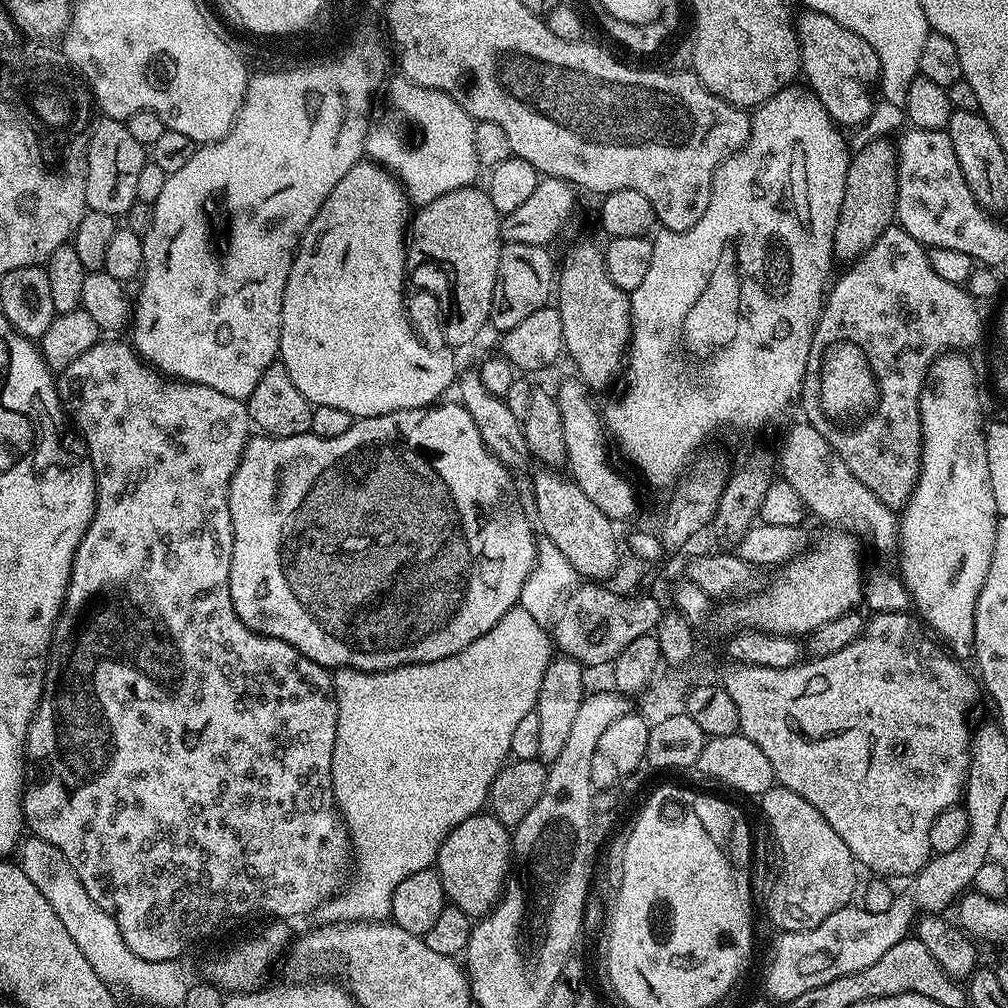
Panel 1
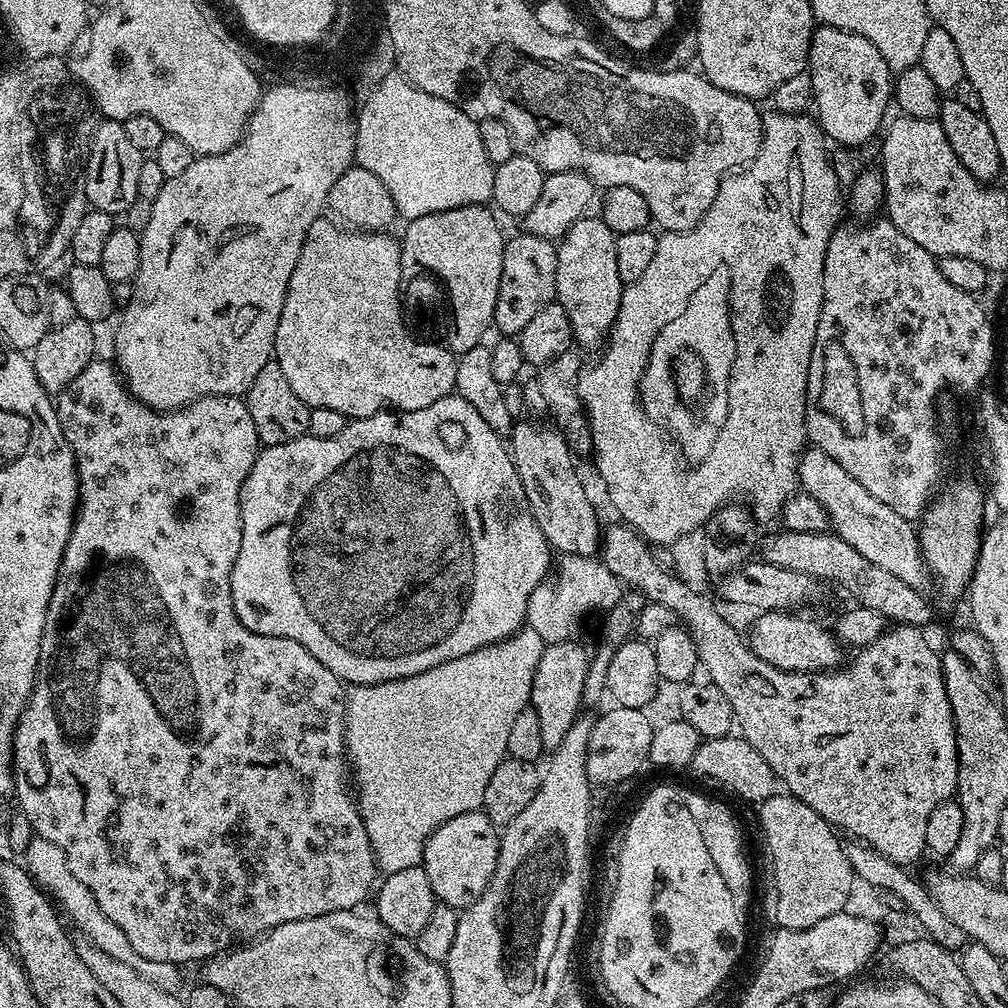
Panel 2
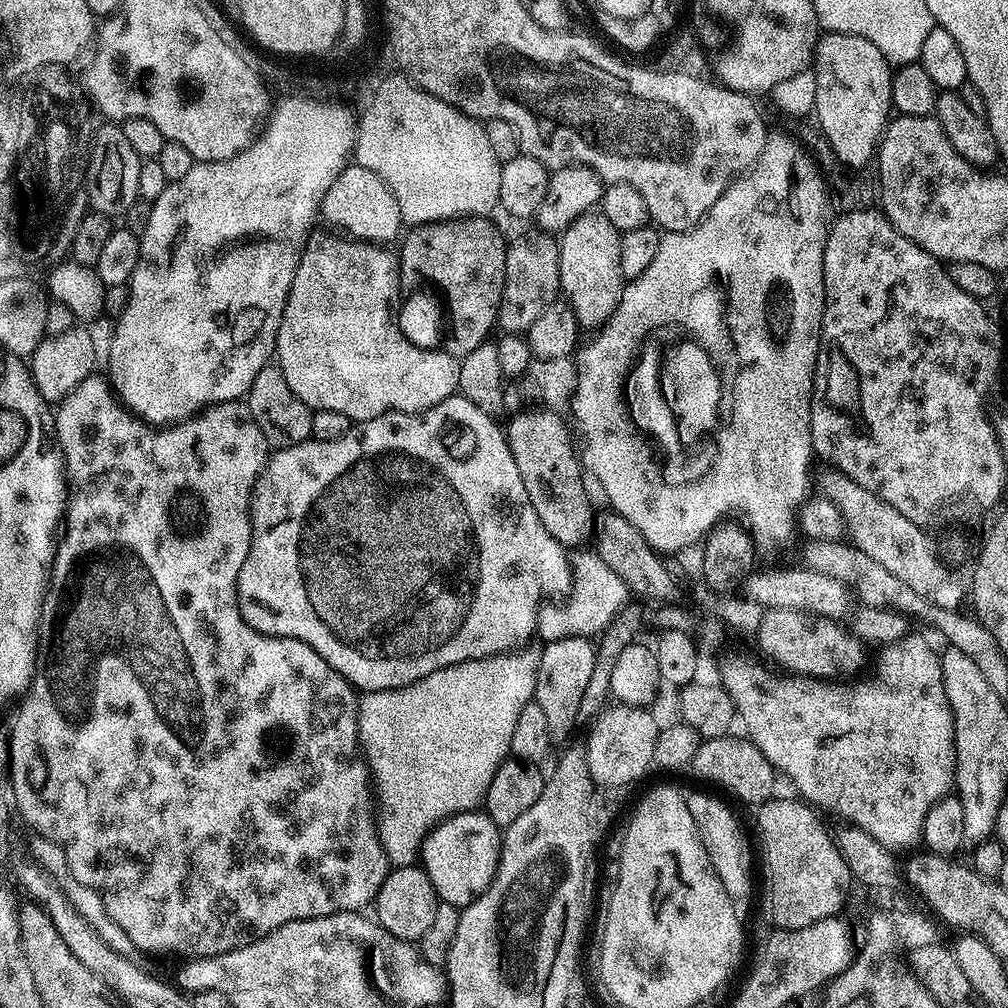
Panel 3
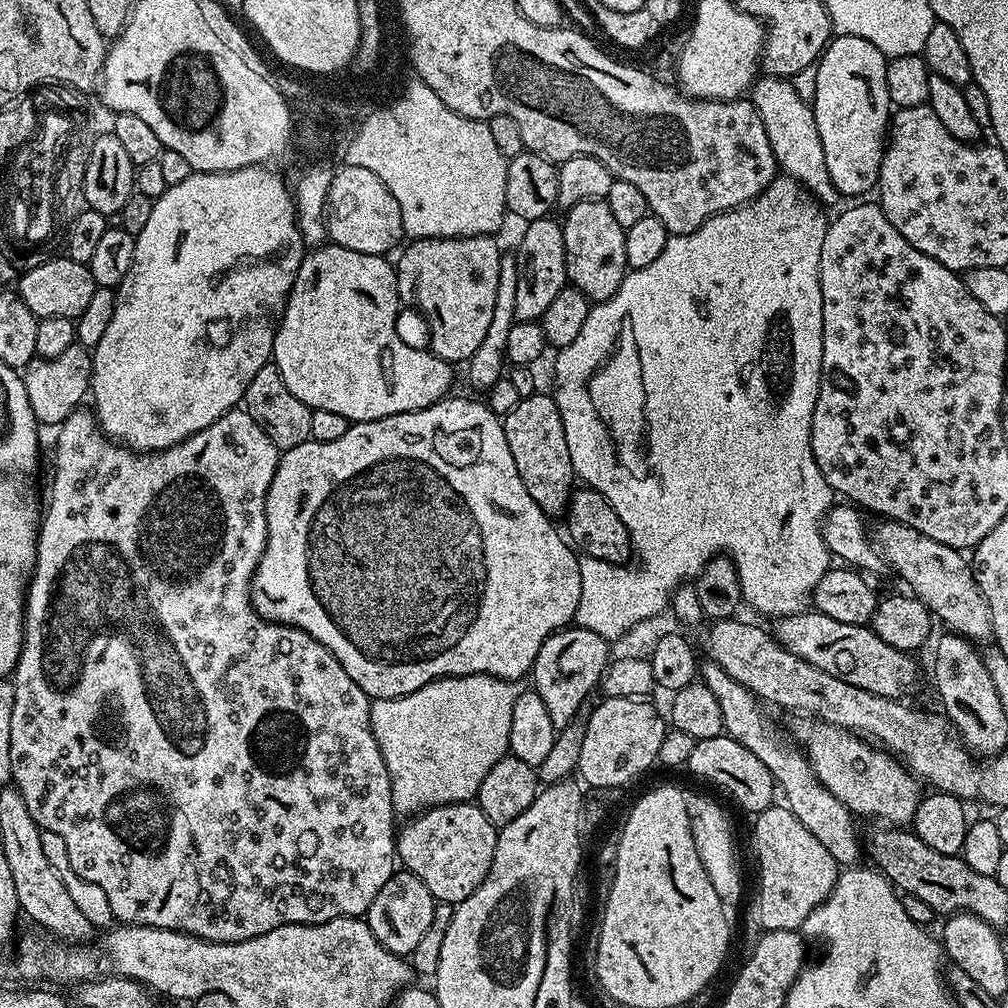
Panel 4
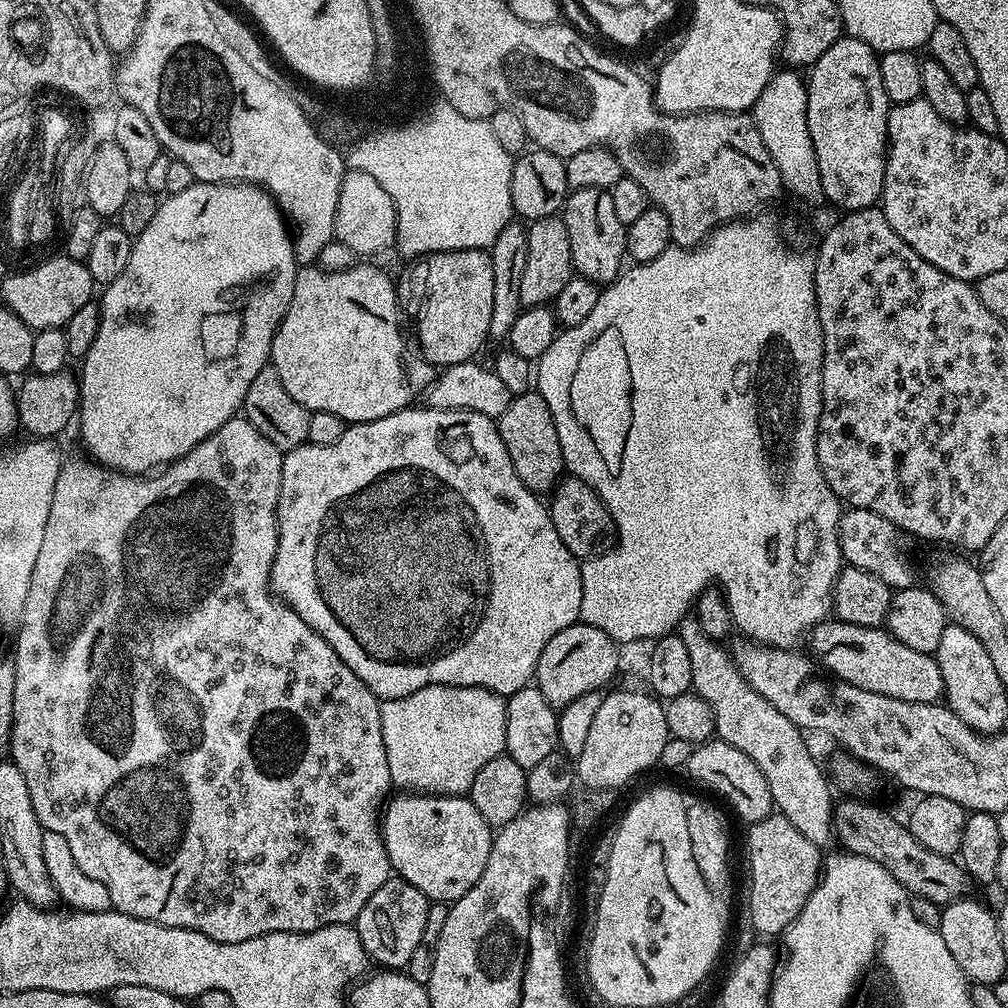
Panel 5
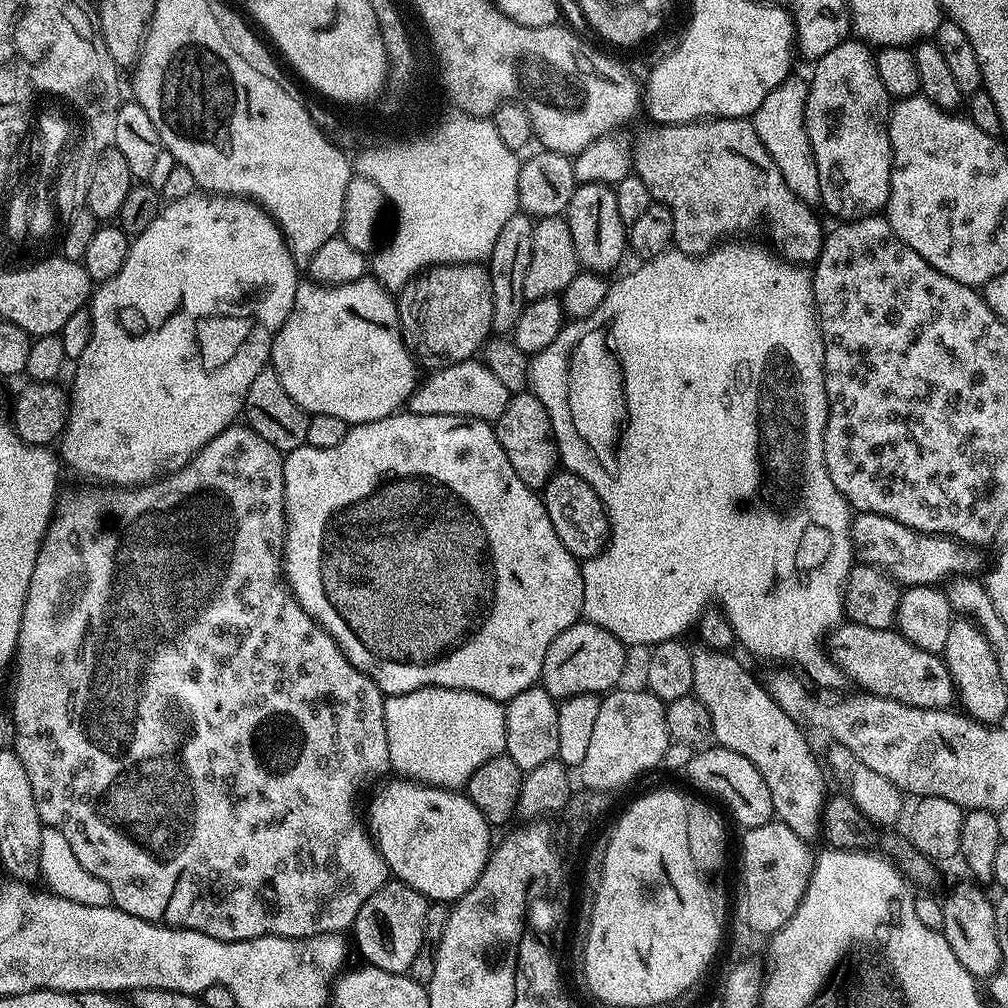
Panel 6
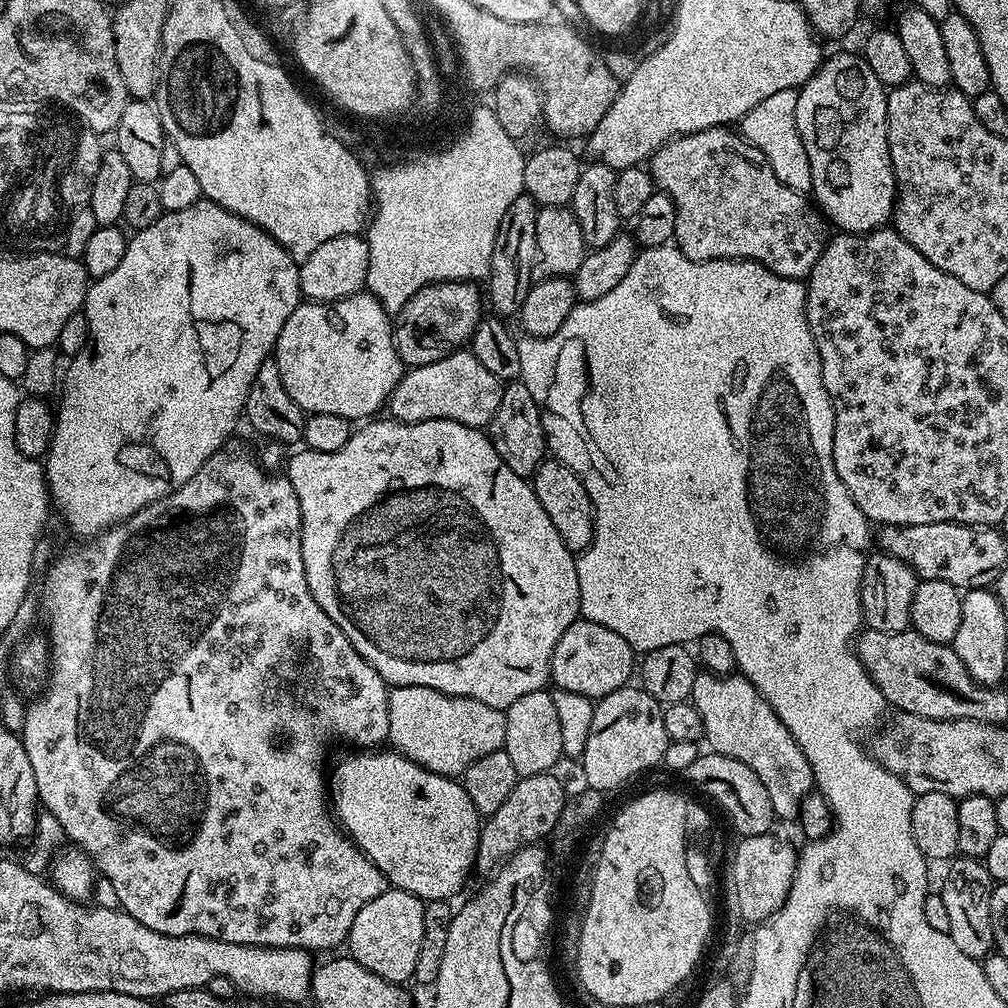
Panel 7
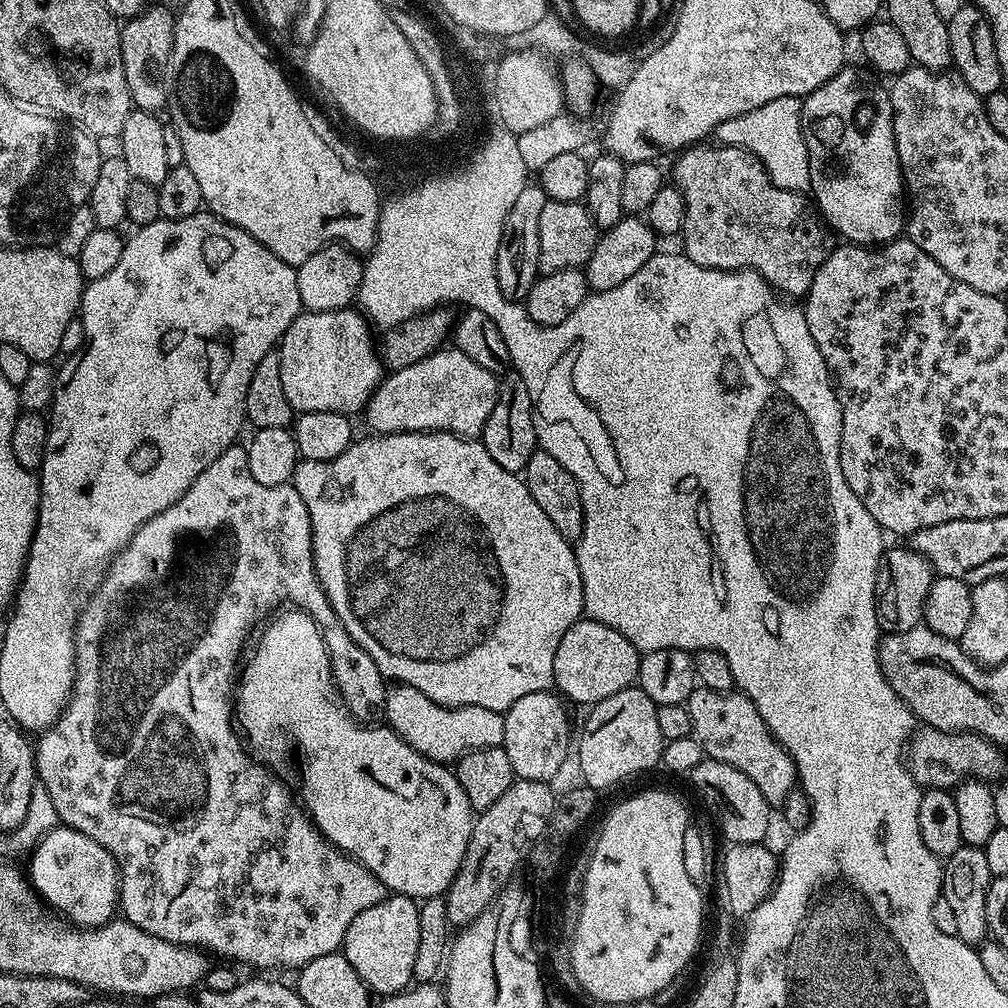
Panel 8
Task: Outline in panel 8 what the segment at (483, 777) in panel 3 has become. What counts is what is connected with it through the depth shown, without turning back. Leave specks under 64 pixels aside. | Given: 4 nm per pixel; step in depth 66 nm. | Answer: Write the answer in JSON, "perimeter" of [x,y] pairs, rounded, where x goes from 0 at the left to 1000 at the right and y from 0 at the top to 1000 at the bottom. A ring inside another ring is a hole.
{"perimeter":[[[390,678],[382,686],[380,713],[384,721],[390,722],[404,738],[411,740],[415,748],[434,756],[452,756],[463,746],[497,741],[500,736],[500,712],[497,707],[482,704],[482,700],[440,702],[406,679]]]}

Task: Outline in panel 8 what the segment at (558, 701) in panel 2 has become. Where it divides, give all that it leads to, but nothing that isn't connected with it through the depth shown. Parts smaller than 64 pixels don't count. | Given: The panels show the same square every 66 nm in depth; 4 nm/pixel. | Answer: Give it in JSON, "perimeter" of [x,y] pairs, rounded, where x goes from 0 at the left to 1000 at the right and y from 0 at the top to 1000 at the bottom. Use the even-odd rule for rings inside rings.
{"perimeter":[[[576,613],[569,621],[565,621],[565,625],[562,625],[562,629],[558,629],[558,637],[554,637],[554,649],[550,649],[548,678],[551,686],[561,695],[568,694],[571,698],[586,700],[597,696],[597,692],[605,692],[605,688],[613,688],[613,685],[628,682],[635,670],[635,653],[636,648],[625,637],[621,637],[621,633],[613,629],[613,625],[605,625],[605,621]]]}

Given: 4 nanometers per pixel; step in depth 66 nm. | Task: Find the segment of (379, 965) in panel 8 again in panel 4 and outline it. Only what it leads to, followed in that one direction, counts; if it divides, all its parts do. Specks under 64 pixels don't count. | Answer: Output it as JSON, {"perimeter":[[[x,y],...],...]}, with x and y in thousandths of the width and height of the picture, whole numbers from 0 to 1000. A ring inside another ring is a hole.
{"perimeter":[[[394,863],[389,866],[387,875],[375,883],[375,891],[367,895],[363,912],[371,931],[375,931],[380,940],[393,948],[405,950],[408,949],[411,938],[415,938],[419,927],[423,927],[423,922],[427,920],[434,896],[427,883],[423,883],[423,875],[419,875],[419,871],[404,863]]]}

